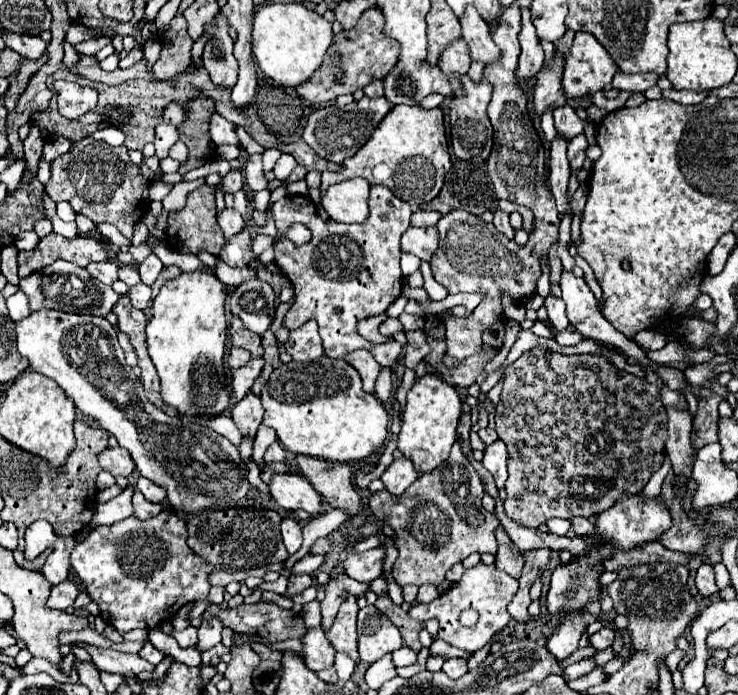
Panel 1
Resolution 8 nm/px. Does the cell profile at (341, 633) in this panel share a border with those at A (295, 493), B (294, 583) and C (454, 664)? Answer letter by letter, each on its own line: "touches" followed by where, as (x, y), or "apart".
A: apart
B: apart
C: apart

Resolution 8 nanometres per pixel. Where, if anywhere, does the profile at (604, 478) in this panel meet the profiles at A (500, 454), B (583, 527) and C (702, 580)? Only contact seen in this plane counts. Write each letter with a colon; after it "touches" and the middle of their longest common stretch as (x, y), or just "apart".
A: touches (507, 460)
B: touches (581, 516)
C: apart

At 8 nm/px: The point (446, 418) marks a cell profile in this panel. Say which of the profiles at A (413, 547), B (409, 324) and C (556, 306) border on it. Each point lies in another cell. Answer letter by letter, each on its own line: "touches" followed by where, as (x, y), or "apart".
A: touches (442, 462)
B: apart
C: apart

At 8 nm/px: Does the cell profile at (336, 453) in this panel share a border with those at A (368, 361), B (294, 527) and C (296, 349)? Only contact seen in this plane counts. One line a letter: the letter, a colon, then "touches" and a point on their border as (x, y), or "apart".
A: touches (359, 376)
B: apart
C: touches (307, 361)

